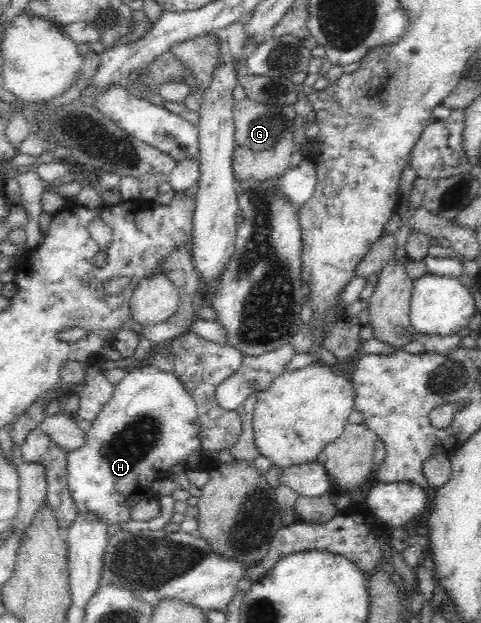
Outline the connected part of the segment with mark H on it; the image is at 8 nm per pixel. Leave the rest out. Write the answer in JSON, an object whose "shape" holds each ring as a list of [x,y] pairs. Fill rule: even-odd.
{"shape":[[[149,364],[127,372],[115,386],[113,397],[92,421],[85,444],[67,453],[68,490],[77,512],[101,517],[107,527],[130,520],[130,510],[137,502],[158,498],[156,491],[151,492],[154,482],[168,477],[175,464],[185,465],[191,454],[201,452],[201,436],[195,399],[177,376]]]}

